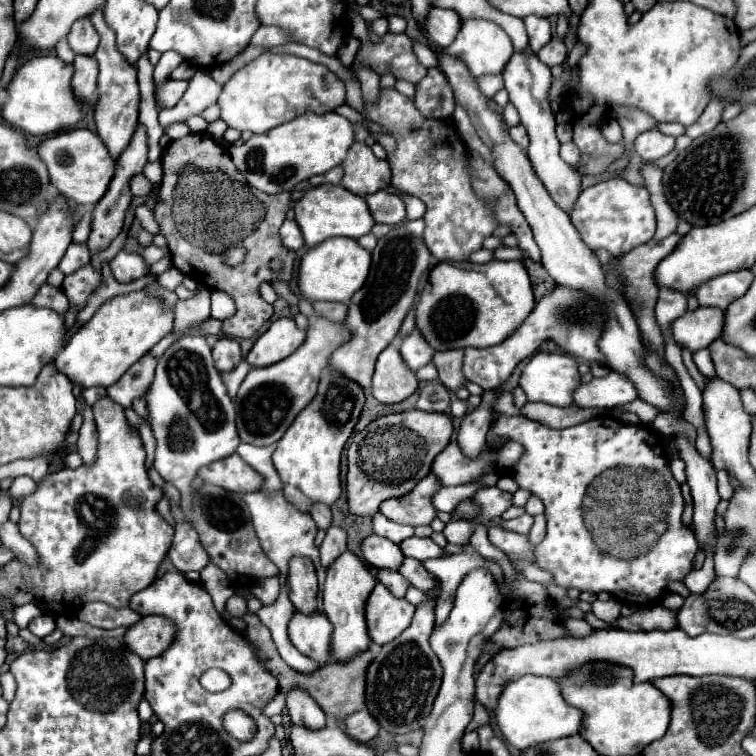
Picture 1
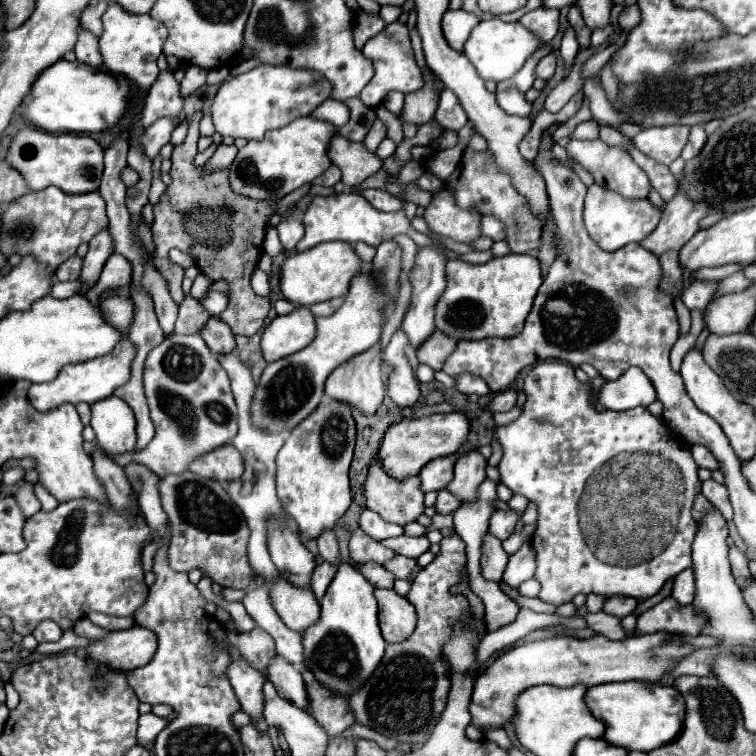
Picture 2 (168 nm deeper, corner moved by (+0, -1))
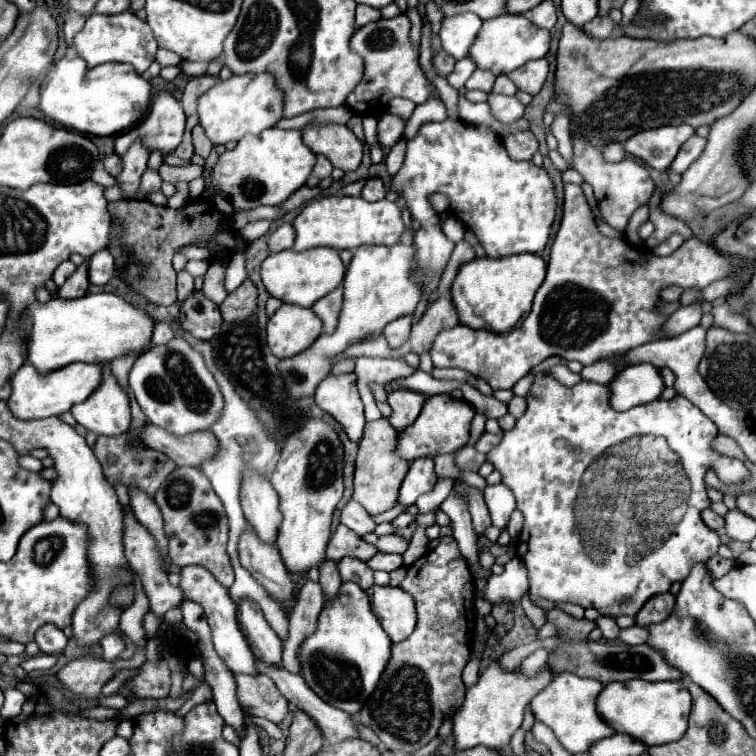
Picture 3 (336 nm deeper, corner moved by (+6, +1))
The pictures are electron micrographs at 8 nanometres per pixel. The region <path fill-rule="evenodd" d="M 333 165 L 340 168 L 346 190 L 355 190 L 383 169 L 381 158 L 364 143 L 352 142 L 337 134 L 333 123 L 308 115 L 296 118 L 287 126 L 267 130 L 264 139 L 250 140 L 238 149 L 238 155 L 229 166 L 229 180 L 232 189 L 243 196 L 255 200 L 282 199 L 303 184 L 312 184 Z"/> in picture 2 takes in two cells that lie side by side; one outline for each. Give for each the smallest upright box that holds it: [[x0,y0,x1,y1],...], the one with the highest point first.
[[229,115,336,200],[328,133,383,190]]

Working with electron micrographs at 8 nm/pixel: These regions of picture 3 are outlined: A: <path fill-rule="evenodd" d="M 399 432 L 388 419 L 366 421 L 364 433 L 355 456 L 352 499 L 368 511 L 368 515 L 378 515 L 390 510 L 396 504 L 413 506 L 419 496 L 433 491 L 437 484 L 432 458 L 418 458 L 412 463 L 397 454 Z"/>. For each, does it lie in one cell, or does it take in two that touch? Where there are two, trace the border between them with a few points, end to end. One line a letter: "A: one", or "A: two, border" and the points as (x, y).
A: two, border (410, 463), (397, 491), (397, 503)

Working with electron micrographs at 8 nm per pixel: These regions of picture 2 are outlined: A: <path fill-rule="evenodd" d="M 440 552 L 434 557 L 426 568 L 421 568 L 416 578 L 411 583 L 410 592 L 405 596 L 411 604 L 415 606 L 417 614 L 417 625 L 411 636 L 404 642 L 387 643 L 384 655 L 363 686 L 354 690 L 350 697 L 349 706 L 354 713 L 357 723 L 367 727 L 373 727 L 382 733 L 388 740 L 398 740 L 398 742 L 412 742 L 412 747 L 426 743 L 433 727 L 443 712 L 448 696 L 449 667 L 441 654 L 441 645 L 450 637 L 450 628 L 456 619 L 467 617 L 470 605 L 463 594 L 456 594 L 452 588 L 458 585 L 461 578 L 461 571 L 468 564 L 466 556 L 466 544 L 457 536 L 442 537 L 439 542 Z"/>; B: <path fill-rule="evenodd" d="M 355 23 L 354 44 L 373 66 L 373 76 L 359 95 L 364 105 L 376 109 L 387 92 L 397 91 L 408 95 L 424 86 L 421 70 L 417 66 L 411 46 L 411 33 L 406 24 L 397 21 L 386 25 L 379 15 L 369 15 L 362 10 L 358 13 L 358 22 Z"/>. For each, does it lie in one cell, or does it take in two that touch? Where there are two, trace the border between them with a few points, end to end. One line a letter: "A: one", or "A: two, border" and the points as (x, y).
A: one
B: two, border (387, 25), (376, 33), (361, 49)

